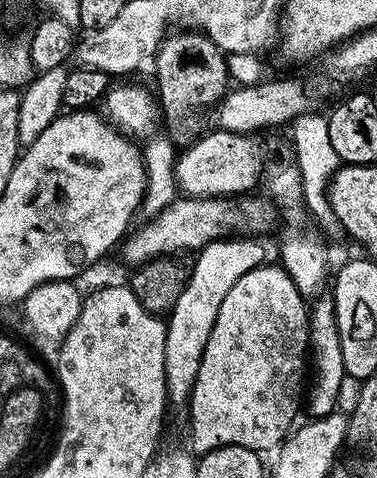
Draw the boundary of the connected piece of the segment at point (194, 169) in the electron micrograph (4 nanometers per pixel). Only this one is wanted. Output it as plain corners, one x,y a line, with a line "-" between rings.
218,127
212,133
204,132
186,146
175,159
175,183
184,197
238,198
252,192
255,184
265,177
263,149
254,136
231,133

